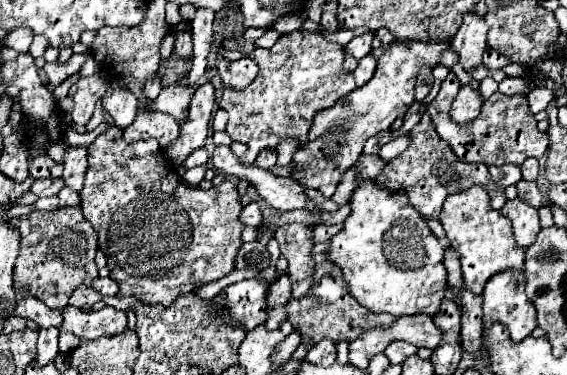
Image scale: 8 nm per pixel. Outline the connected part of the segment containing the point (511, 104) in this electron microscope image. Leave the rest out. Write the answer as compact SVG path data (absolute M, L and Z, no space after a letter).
M449 73L449 77L441 85L439 95L427 107L427 113L431 115L439 137L451 145L457 159L465 163L485 163L485 165L505 165L505 163L521 165L527 157L537 157L537 159L543 157L543 153L549 147L549 137L547 133L541 133L537 129L537 119L527 105L526 95L509 96L497 91L484 101L477 118L469 123L455 123L449 117L449 109L453 99L457 97L457 91L459 91L459 81L453 73Z

